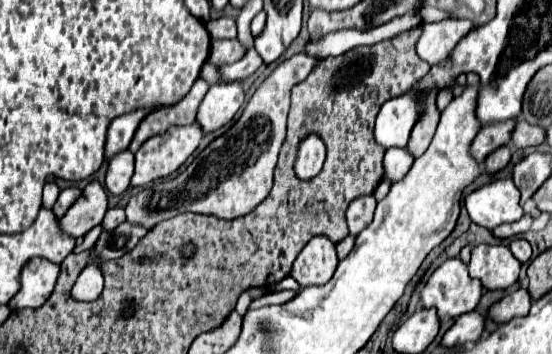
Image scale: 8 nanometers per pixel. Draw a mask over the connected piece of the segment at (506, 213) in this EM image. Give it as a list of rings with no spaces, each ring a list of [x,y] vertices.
[[[512,177],[494,179],[466,197],[466,209],[474,223],[494,229],[500,223],[512,223],[522,217],[520,191],[512,183]]]

